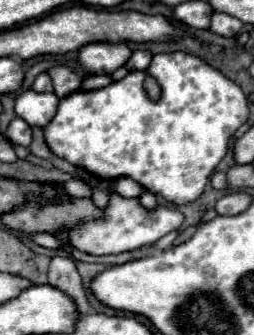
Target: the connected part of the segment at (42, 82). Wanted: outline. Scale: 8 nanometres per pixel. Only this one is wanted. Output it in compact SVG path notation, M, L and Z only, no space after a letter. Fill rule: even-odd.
M41 72L35 82L33 82L33 90L35 92L53 92L53 84L51 84L51 78L47 72Z

